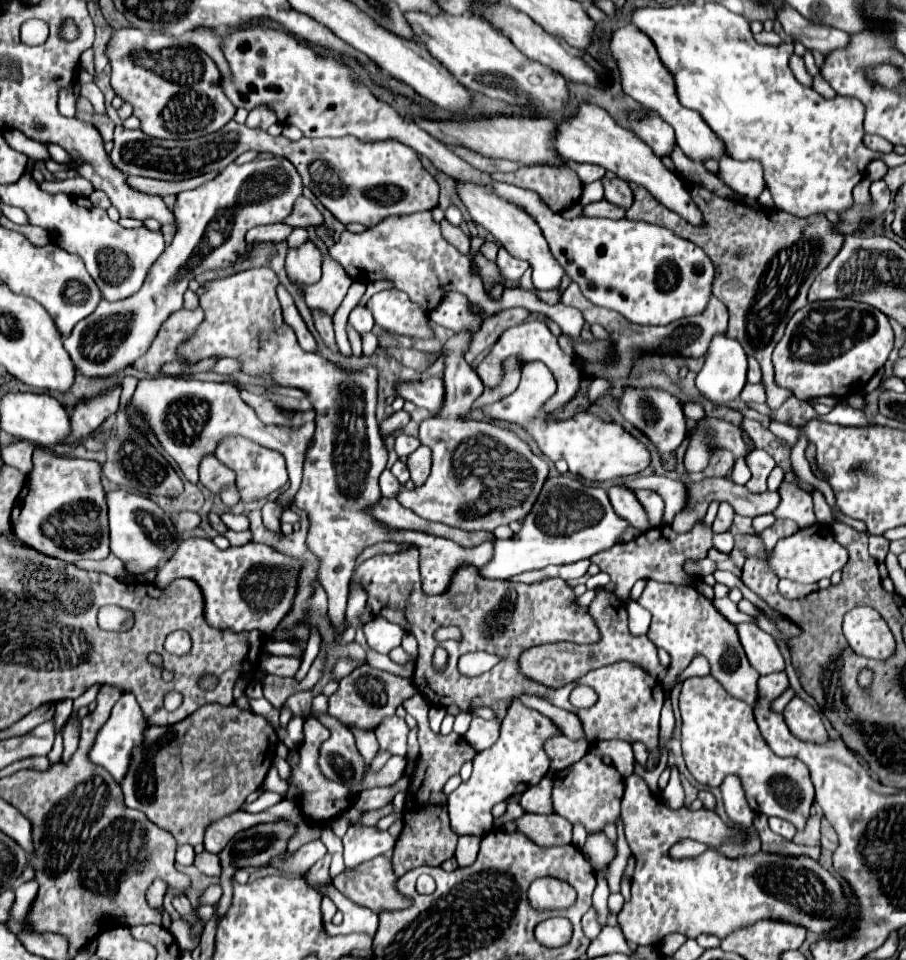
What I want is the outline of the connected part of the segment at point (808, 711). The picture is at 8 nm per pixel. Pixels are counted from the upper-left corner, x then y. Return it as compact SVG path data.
M794 696L788 706L784 708L784 718L786 724L790 728L790 732L794 736L798 736L800 740L808 740L808 742L826 742L828 734L824 730L822 718L820 714L806 704L804 700L800 700L798 696Z

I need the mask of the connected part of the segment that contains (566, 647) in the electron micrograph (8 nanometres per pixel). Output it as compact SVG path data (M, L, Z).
M598 588L596 598L588 606L588 612L602 634L602 638L596 644L578 646L578 644L570 644L570 642L560 642L560 644L544 644L544 646L530 648L520 656L522 672L528 678L538 680L550 688L560 688L564 684L578 680L580 676L588 674L590 670L596 670L596 668L602 668L602 666L608 666L608 664L614 664L620 660L632 660L634 664L642 666L652 678L662 680L662 674L666 674L668 666L660 664L660 660L656 656L656 646L650 642L648 636L632 636L630 634L624 602L618 602L618 598L614 598L612 592Z

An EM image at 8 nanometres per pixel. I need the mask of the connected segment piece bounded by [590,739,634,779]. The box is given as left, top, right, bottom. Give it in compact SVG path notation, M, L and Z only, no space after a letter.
M612 739L598 742L598 745L591 747L590 752L601 756L609 756L613 765L624 779L627 779L634 773L634 755L630 743L623 740Z

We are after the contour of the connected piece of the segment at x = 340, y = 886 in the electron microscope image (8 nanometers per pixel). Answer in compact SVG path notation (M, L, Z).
M378 856L372 862L360 864L356 870L346 870L334 878L334 888L350 900L366 906L374 912L400 910L410 902L394 890L394 870L386 856Z

